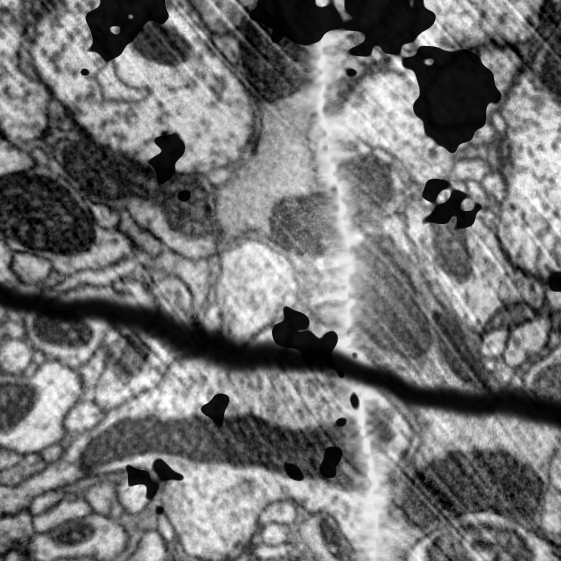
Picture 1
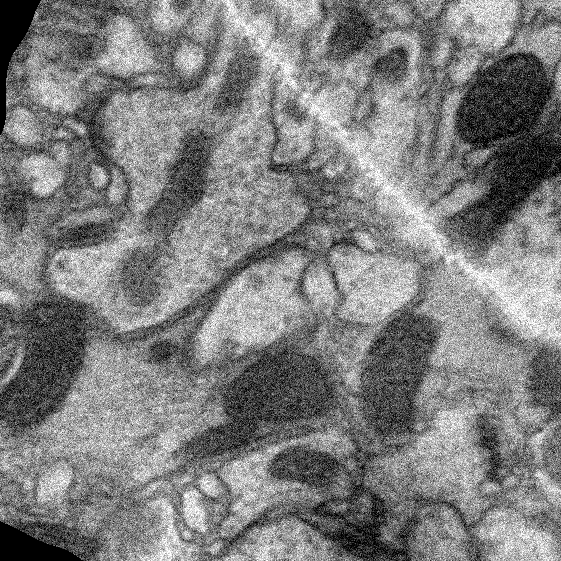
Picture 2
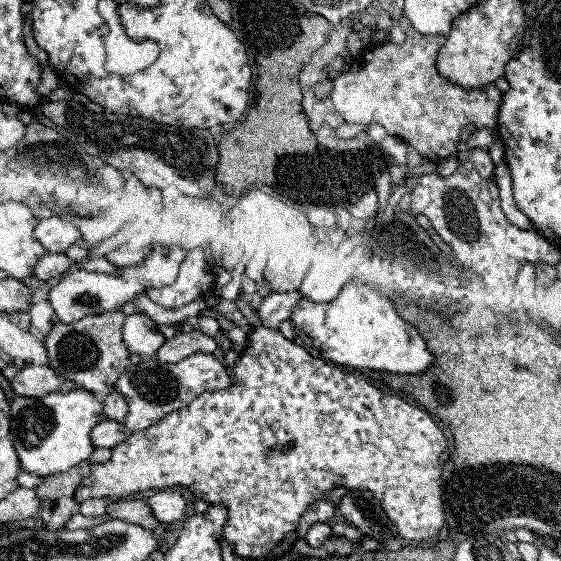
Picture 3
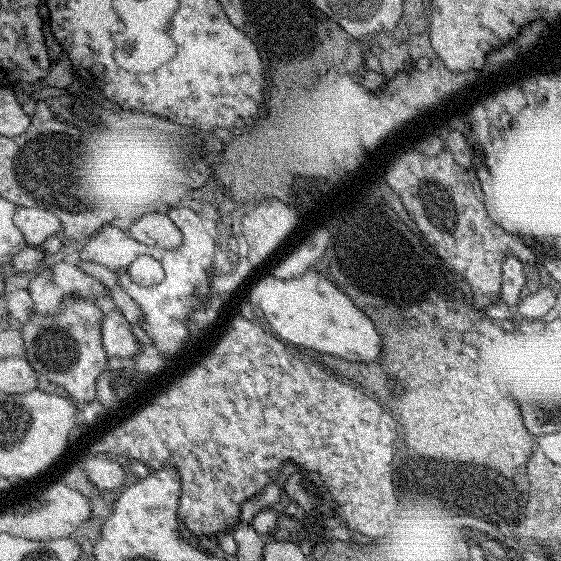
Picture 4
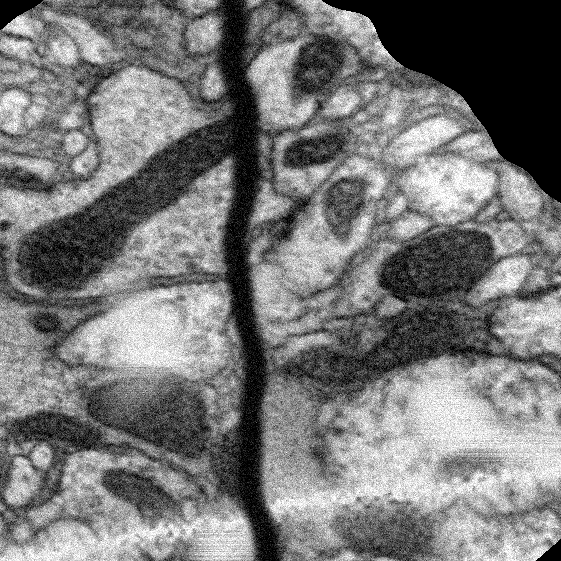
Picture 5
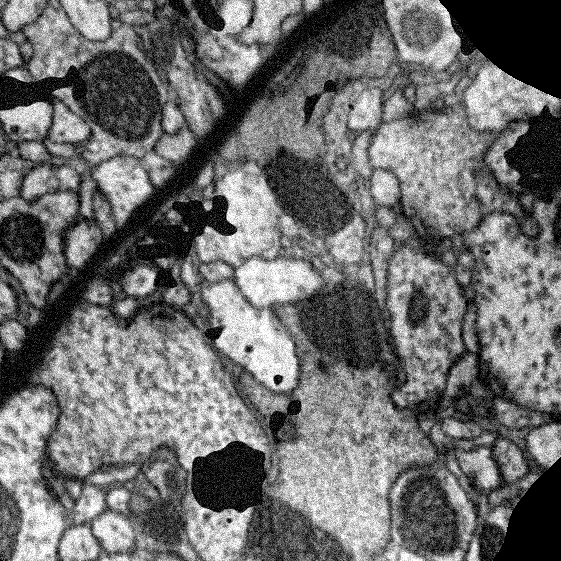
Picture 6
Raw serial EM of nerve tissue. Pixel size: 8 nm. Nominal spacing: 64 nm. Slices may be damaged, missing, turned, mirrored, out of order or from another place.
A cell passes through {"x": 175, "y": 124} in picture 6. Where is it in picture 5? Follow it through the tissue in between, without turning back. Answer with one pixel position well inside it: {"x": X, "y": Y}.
{"x": 388, "y": 306}

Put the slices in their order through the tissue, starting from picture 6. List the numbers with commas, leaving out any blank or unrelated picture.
6, 4, 3, 2, 1, 5

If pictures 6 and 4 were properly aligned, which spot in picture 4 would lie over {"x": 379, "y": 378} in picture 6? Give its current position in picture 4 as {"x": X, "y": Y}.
{"x": 439, "y": 295}

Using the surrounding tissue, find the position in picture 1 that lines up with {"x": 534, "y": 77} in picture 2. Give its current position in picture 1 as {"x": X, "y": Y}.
{"x": 6, "y": 193}

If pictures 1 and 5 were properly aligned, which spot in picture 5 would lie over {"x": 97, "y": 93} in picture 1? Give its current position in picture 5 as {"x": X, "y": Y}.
{"x": 479, "y": 388}

